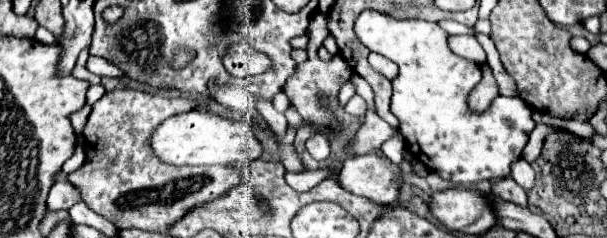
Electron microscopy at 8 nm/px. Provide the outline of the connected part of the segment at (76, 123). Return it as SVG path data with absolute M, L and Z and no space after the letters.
M85 104L83 108L78 110L78 112L74 112L74 114L69 116L70 122L72 123L74 131L77 135L83 134L83 130L91 110L92 107L88 104Z

